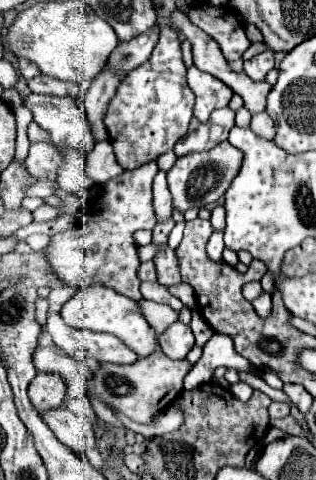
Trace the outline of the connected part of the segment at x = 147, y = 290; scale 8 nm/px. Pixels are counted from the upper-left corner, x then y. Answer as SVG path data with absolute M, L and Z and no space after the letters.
M143 281L141 283L141 293L143 293L145 299L155 301L155 303L167 303L167 305L171 305L177 311L183 307L183 303L175 295L171 295L165 285L161 285L157 281Z

